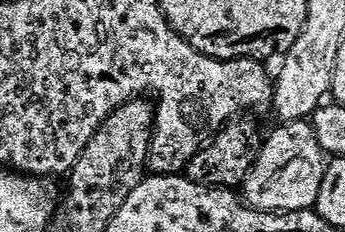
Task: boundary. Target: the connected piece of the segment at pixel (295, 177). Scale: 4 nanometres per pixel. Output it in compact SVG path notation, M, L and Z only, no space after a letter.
M309 120L288 121L277 127L279 129L271 137L269 134L263 140L260 155L240 186L241 196L251 209L258 209L262 213L304 213L313 210L318 203L320 183L328 164L326 153L320 143L316 143L316 131Z

